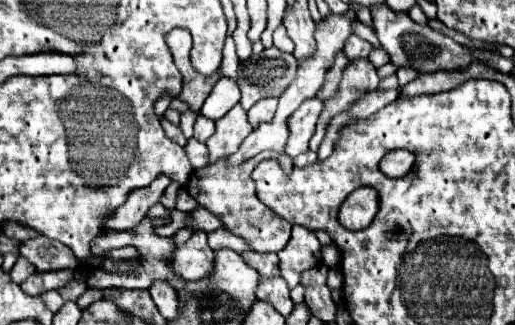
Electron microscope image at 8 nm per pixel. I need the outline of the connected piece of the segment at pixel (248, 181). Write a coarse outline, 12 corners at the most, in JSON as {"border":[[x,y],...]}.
{"border":[[259,153],[239,167],[227,159],[195,171],[187,191],[219,215],[255,251],[279,251],[291,223],[257,201],[251,171]]}

